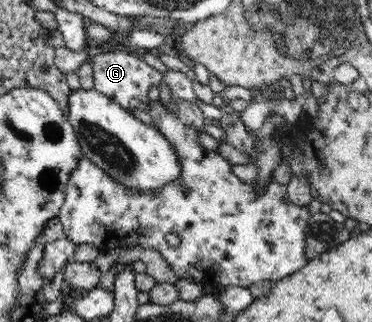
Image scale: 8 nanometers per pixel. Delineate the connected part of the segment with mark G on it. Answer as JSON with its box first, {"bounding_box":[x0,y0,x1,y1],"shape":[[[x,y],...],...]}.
{"bounding_box":[90,52,163,111],"shape":[[[95,52],[90,59],[93,67],[94,90],[108,96],[125,110],[148,111],[152,103],[148,99],[148,91],[151,87],[158,87],[163,83],[163,74],[146,64],[141,57],[126,52]]]}

